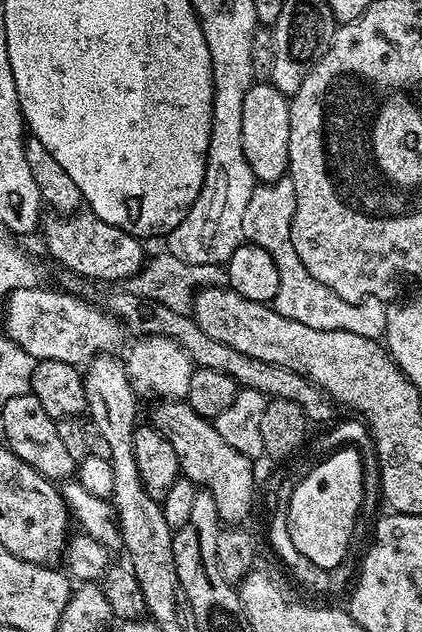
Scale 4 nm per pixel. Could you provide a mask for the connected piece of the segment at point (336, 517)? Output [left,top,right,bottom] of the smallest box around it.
[289,451,362,567]

